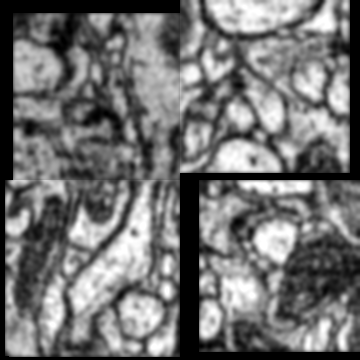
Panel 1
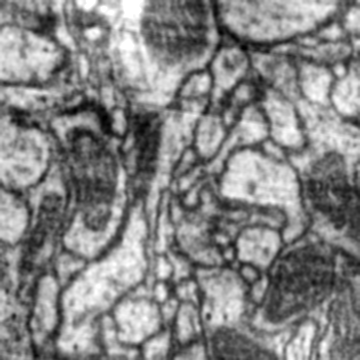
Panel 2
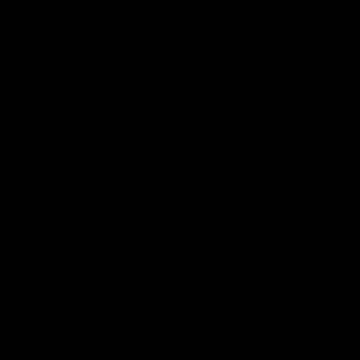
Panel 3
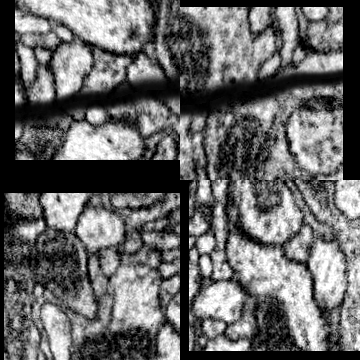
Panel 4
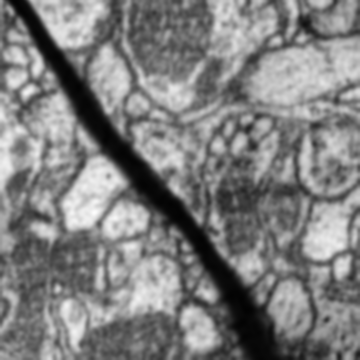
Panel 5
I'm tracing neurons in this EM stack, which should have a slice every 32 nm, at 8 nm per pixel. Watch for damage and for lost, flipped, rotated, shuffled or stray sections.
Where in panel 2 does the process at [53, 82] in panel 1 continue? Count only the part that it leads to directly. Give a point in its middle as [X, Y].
[10, 55]

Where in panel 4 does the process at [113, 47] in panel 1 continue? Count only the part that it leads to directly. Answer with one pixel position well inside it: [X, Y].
[269, 68]

